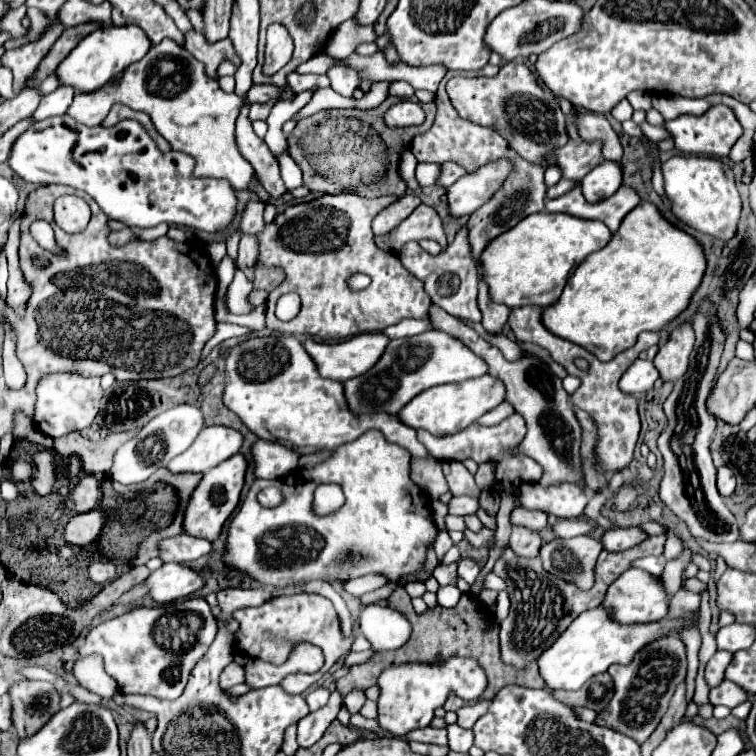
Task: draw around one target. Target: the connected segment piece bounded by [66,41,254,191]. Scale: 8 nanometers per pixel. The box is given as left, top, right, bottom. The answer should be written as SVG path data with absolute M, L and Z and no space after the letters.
M162 41L152 45L150 51L126 67L120 83L108 83L94 93L76 93L66 115L84 125L100 125L114 103L128 105L136 111L146 111L156 129L170 141L172 149L190 153L196 157L196 169L200 177L226 177L234 189L248 189L254 169L238 153L234 123L242 109L242 97L236 93L224 93L218 81L210 81L200 61L194 61L184 47L174 41Z

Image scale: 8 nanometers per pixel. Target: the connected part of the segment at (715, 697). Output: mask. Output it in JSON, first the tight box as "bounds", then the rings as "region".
{"bounds":[710,679,748,709],"region":[[[724,679],[722,685],[718,685],[710,691],[710,703],[712,705],[726,705],[732,709],[732,707],[744,703],[746,699],[748,699],[748,693],[728,679]]]}

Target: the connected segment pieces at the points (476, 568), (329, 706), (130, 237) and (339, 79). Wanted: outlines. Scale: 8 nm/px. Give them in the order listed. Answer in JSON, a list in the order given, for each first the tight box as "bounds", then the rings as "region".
[{"bounds":[458,559,480,585],"region":[[[462,559],[458,563],[458,573],[472,585],[476,581],[476,577],[480,575],[480,565],[476,561],[472,561],[472,559]]]},{"bounds":[298,691,342,747],"region":[[[334,691],[330,695],[328,703],[322,709],[308,713],[298,723],[298,743],[300,743],[300,747],[312,747],[324,735],[328,725],[336,719],[340,705],[342,705],[342,695],[338,691]]]},{"bounds":[108,229,138,247],"region":[[[114,229],[110,235],[108,235],[108,241],[110,241],[110,245],[114,245],[114,247],[122,247],[122,245],[126,245],[128,241],[134,241],[138,235],[134,235],[130,229]]]},{"bounds":[328,65,358,97],"region":[[[340,65],[328,71],[328,79],[330,79],[330,87],[342,97],[352,97],[354,89],[358,87],[358,75],[354,73],[354,69],[346,69]]]}]

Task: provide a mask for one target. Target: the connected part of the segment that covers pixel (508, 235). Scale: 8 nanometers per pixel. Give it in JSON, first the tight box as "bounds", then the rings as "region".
{"bounds":[478,213,610,307],"region":[[[534,213],[486,245],[480,255],[478,275],[486,281],[490,297],[496,303],[504,303],[508,307],[550,307],[560,299],[568,275],[586,259],[586,255],[602,249],[610,237],[610,229],[606,229],[600,221]]]}

